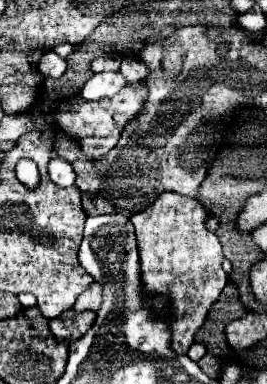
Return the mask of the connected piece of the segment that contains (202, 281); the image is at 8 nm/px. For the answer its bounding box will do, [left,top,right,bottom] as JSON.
[130,191,228,353]

